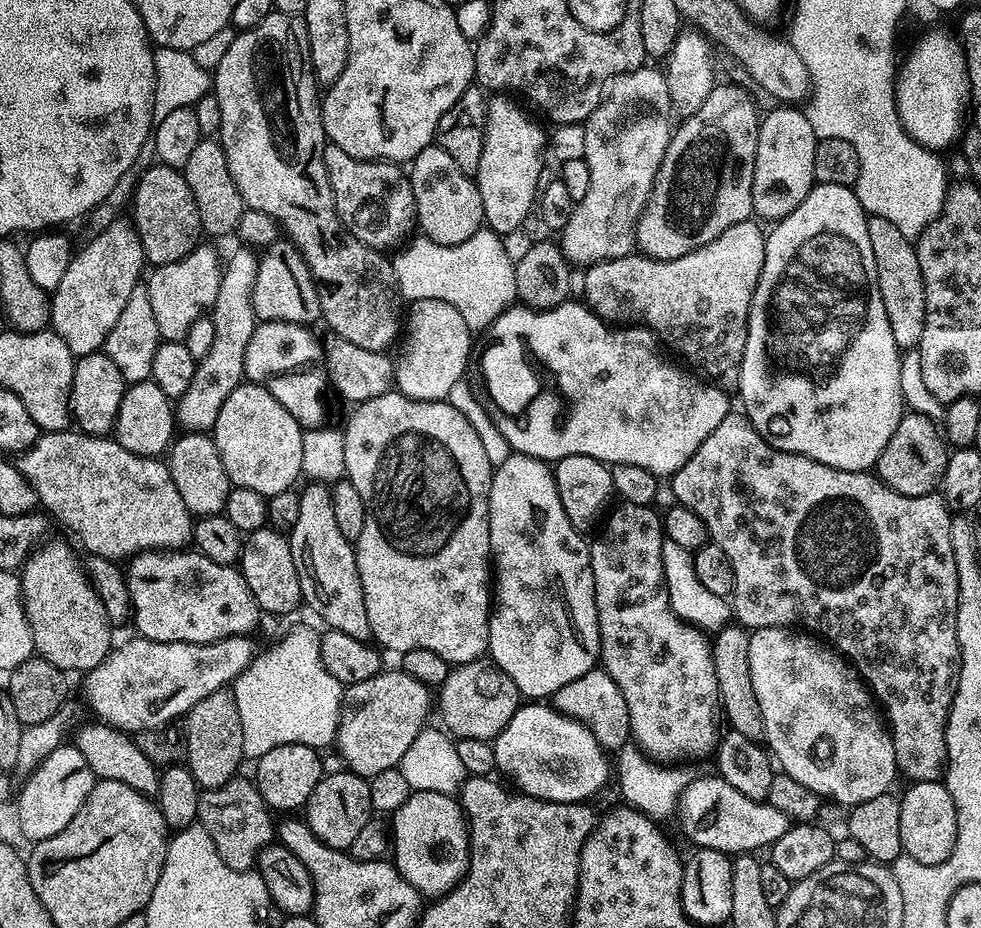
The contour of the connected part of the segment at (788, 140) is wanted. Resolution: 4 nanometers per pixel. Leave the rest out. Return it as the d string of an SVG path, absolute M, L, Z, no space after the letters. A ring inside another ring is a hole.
M776 106L760 121L758 150L754 158L754 186L752 211L761 221L785 220L810 194L816 184L814 178L814 150L818 137L807 115L796 106ZM764 219L764 220L763 220Z

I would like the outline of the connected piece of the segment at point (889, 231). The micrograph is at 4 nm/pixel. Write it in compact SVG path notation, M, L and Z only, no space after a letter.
M868 216L868 233L870 246L874 250L874 266L878 270L878 290L882 294L882 302L886 306L886 319L890 321L890 330L894 334L894 342L901 350L919 349L922 330L926 322L926 290L922 282L922 266L918 266L916 245L894 222L881 216Z

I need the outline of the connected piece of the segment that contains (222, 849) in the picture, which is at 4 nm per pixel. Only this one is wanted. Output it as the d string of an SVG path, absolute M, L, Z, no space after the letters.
M233 778L217 788L200 793L198 822L214 838L216 853L230 866L230 870L247 872L257 867L260 851L274 840L273 813L251 779Z

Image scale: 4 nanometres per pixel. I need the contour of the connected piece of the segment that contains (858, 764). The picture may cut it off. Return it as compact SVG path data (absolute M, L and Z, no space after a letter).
M758 628L749 635L750 650L750 682L754 682L754 694L758 694L758 706L762 706L762 722L764 723L764 740L766 748L774 757L779 771L784 772L790 778L802 782L802 786L810 786L814 794L818 794L825 801L837 800L843 806L851 806L867 802L870 798L878 798L878 794L889 791L892 783L898 780L896 771L896 759L894 758L894 742L892 733L870 691L863 679L854 671L851 663L839 652L833 650L827 643L821 642L815 635L804 630L787 628Z

